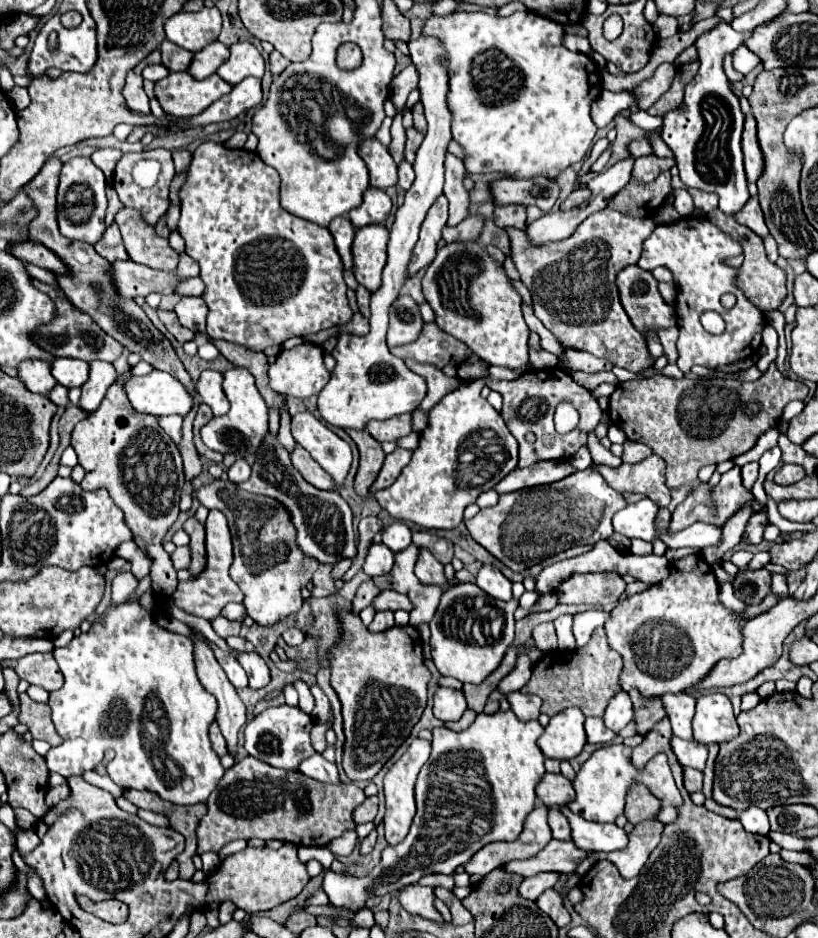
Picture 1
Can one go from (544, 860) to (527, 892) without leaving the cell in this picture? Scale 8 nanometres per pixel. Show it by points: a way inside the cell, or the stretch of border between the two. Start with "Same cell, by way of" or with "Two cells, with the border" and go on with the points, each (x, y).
Two cells, with the border (524, 878), (538, 875), (543, 871), (554, 871), (562, 874)

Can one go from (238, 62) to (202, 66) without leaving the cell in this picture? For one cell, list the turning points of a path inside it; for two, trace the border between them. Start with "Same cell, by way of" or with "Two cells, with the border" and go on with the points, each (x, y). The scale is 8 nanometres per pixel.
Two cells, with the border (216, 74), (217, 69), (230, 57), (229, 47)

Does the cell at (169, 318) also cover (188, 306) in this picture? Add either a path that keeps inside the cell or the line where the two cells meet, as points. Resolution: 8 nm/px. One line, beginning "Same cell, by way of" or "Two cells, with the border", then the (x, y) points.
Two cells, with the border (174, 311), (177, 314), (177, 317), (179, 318), (181, 325), (183, 325), (183, 327), (186, 327), (188, 330), (194, 331), (195, 333)

